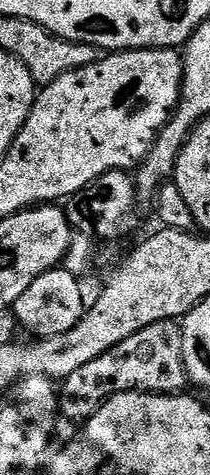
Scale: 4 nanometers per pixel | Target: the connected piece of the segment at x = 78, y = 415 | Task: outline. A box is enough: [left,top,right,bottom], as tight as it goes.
[49,320,189,452]

